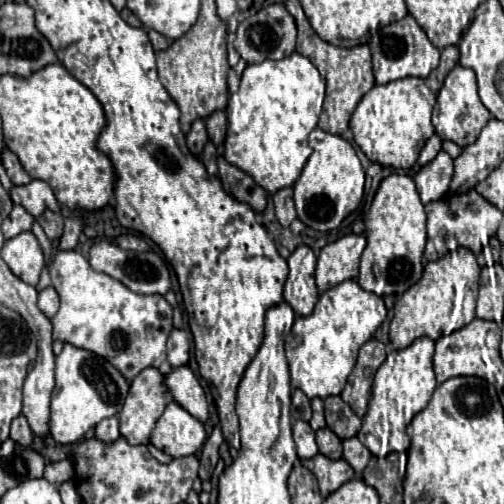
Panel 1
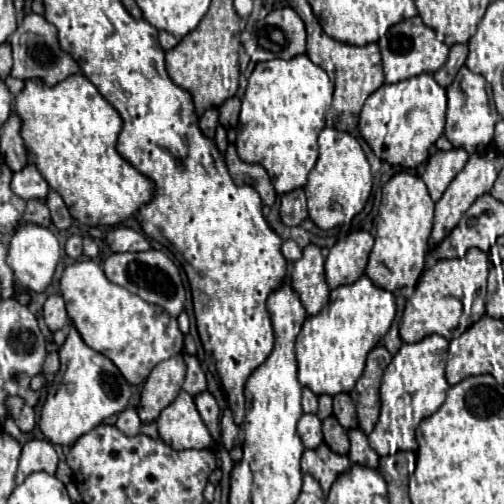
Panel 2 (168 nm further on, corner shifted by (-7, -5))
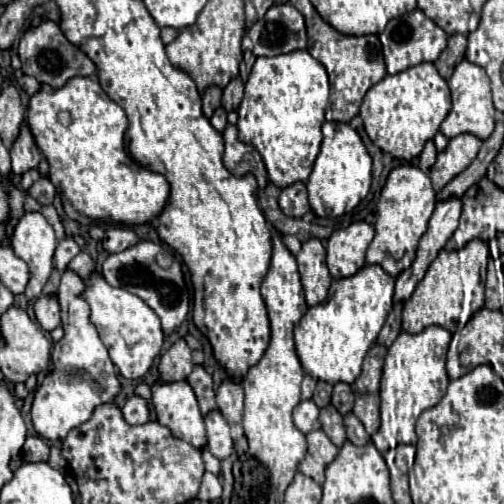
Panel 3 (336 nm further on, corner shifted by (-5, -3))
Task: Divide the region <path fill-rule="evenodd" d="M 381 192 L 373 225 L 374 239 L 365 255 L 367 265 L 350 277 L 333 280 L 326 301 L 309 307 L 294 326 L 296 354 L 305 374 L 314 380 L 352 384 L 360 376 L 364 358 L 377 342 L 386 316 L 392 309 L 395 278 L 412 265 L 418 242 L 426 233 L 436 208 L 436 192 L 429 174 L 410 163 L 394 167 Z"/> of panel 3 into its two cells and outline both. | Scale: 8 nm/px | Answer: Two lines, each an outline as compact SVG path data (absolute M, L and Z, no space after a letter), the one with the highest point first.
M410 163L394 167L381 192L373 225L374 239L366 250L365 260L367 265L378 265L386 274L396 278L399 273L409 268L416 258L418 242L426 233L430 217L436 208L436 192L432 188L429 174Z
M375 264L364 265L350 277L333 280L326 301L309 307L294 326L296 354L305 374L331 384L354 383L360 376L368 350L377 342L392 309L394 290L395 278Z

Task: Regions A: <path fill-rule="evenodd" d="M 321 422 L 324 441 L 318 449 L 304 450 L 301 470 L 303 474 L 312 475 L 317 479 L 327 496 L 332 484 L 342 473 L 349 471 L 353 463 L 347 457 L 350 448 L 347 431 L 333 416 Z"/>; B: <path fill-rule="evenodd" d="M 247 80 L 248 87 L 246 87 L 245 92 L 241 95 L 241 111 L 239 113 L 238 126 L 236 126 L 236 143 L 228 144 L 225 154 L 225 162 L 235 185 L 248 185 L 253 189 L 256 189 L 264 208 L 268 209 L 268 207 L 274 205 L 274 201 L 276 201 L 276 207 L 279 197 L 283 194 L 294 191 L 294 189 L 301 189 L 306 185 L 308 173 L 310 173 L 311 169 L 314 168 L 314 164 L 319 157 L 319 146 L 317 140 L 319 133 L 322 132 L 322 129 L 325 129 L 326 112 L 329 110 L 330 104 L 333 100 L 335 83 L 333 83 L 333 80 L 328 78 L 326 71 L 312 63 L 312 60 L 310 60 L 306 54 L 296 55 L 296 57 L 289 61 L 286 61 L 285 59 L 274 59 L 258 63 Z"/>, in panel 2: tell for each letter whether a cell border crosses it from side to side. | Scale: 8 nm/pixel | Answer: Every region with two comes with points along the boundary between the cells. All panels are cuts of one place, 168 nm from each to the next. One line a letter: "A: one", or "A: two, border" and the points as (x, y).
A: two, border (322, 442), (333, 452), (346, 456)
B: two, border (235, 144), (235, 151), (242, 160), (258, 164), (267, 173), (278, 197)

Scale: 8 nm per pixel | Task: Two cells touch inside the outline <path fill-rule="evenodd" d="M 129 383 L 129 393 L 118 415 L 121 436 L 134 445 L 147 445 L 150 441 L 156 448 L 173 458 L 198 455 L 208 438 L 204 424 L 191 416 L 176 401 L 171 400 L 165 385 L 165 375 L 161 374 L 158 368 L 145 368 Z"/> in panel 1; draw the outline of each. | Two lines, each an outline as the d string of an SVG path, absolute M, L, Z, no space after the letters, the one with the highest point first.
M150 367L141 371L138 376L130 381L129 393L124 400L120 420L120 433L130 444L146 444L150 441L151 432L159 420L165 407L171 401L171 395L165 385L165 375L158 368Z
M171 400L157 420L150 442L173 458L198 455L208 438L205 431L200 420Z

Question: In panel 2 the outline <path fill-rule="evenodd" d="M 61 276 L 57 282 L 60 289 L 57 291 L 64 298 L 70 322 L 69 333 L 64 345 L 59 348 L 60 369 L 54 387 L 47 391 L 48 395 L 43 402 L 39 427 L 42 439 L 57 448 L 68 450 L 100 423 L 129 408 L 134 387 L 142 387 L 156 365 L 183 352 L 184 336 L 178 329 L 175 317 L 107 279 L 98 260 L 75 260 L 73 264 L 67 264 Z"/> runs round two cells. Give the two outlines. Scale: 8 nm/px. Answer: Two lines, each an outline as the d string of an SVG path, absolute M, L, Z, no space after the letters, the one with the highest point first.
M91 258L84 259L84 261L75 260L73 264L67 264L61 276L62 278L57 282L60 289L57 291L64 298L69 322L78 330L82 341L91 349L109 357L110 361L116 365L126 381L133 387L142 387L156 365L183 352L184 336L182 331L178 329L177 319L171 317L158 305L150 304L140 296L130 293L124 287L112 283L104 274L100 261Z
M69 323L68 328L66 341L59 348L60 369L54 387L47 391L39 423L42 439L64 450L72 448L80 437L108 421L112 415L129 408L134 394L133 385L126 381L110 358L88 347L73 324Z

